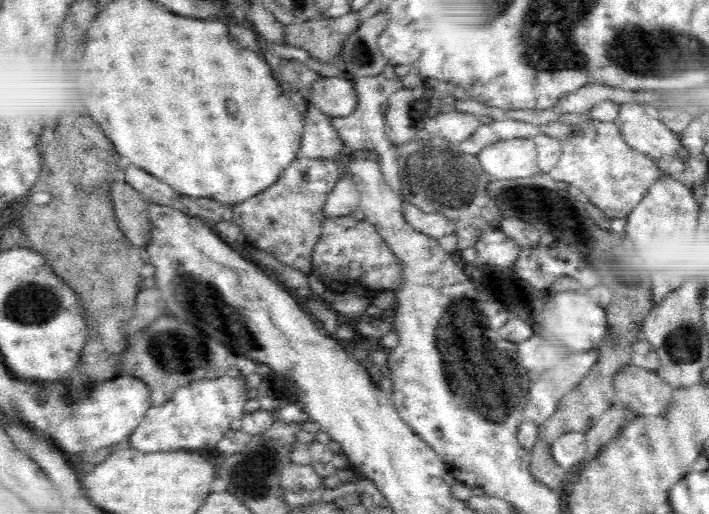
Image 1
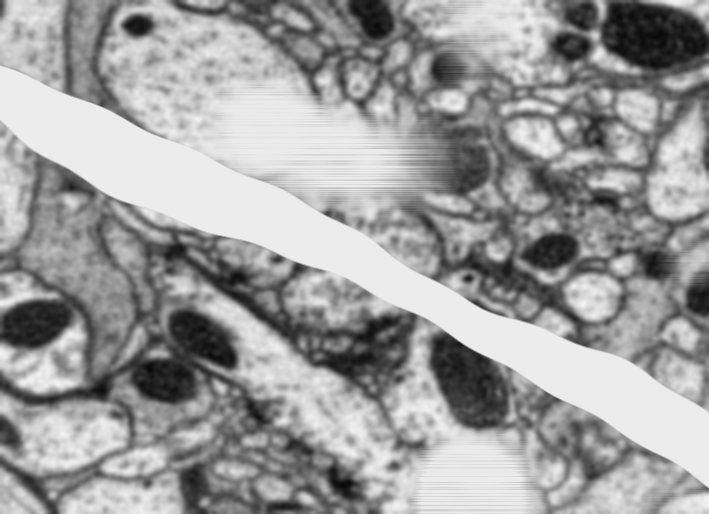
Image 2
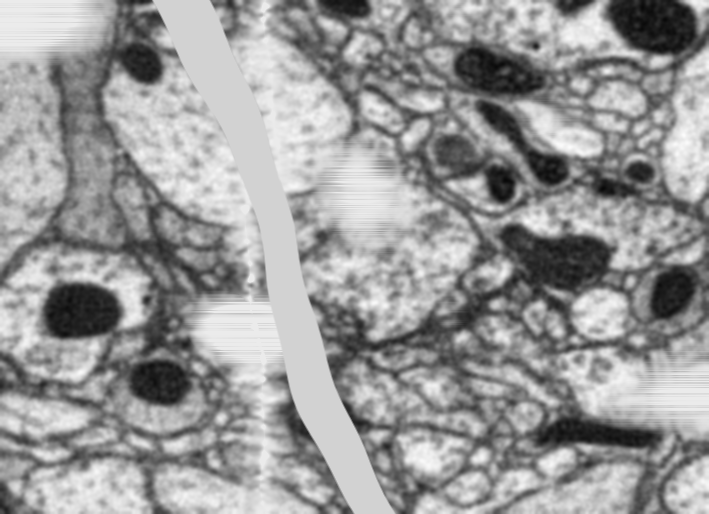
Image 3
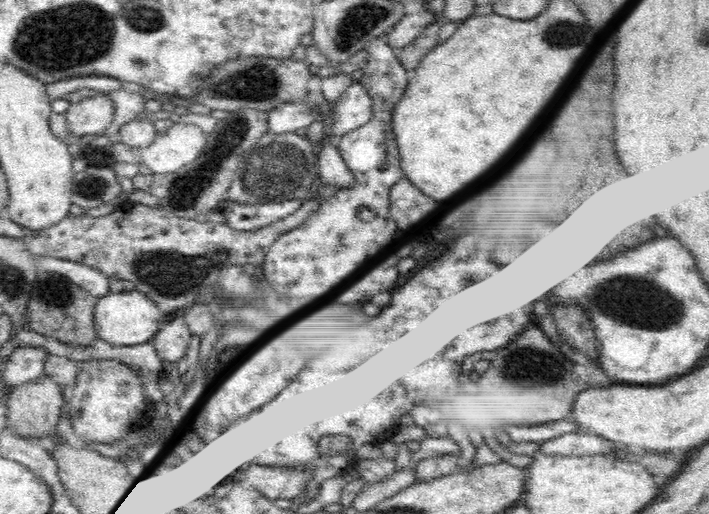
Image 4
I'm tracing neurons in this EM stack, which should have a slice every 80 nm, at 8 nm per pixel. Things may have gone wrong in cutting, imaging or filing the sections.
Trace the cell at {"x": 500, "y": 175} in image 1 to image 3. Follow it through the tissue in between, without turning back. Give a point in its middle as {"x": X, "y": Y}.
{"x": 572, "y": 138}

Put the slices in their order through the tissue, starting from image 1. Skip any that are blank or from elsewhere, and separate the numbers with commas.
1, 2, 4, 3

